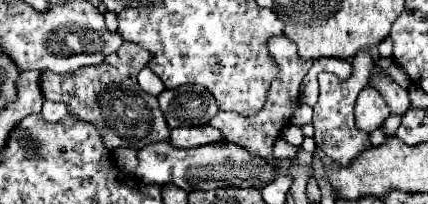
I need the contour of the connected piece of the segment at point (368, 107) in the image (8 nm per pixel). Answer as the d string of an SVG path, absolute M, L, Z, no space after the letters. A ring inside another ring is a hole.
M367 85L359 93L359 97L357 97L357 105L355 105L355 125L361 131L371 133L371 131L379 129L387 117L389 117L387 103L379 95L379 91L375 91L375 87Z

